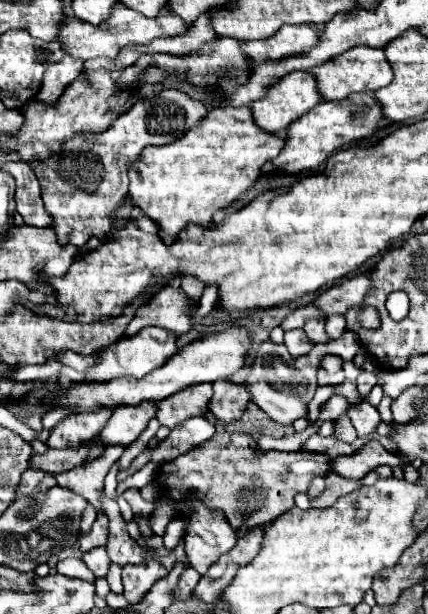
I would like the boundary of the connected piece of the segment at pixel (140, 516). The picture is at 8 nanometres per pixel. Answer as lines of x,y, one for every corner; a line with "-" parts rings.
127,489
125,491
125,499
127,503
131,505
133,509
133,515
135,515
135,521
144,536
151,536
154,534
149,525
149,517
153,515
155,511
155,501
145,501
141,495
139,495
139,489

